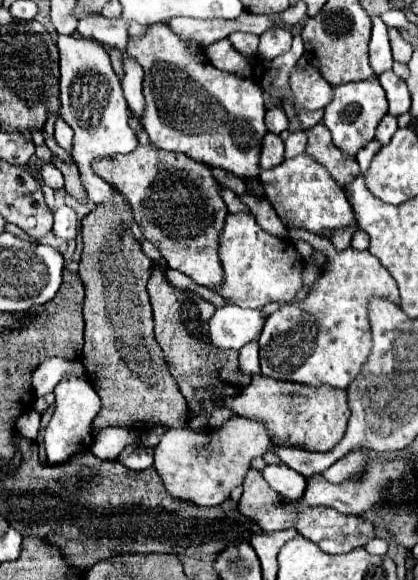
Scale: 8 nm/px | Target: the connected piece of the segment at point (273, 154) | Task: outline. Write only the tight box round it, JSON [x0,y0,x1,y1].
[260,134,284,168]

